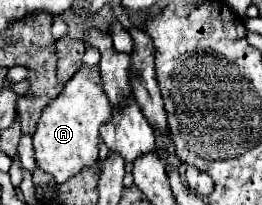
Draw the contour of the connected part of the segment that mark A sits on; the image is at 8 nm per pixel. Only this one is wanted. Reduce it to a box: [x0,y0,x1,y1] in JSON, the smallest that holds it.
[32,66,112,184]

